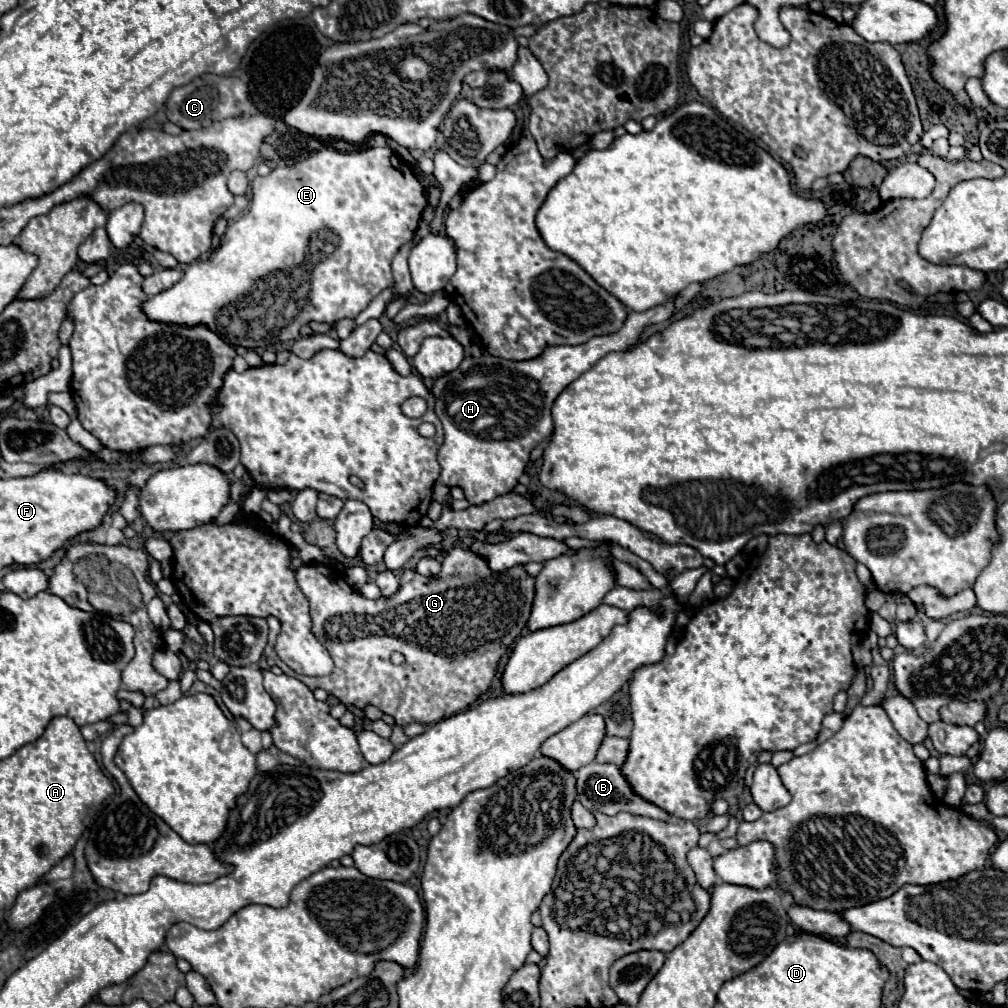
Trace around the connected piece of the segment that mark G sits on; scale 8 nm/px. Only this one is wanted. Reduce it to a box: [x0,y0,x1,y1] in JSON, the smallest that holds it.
[264,546,536,728]

